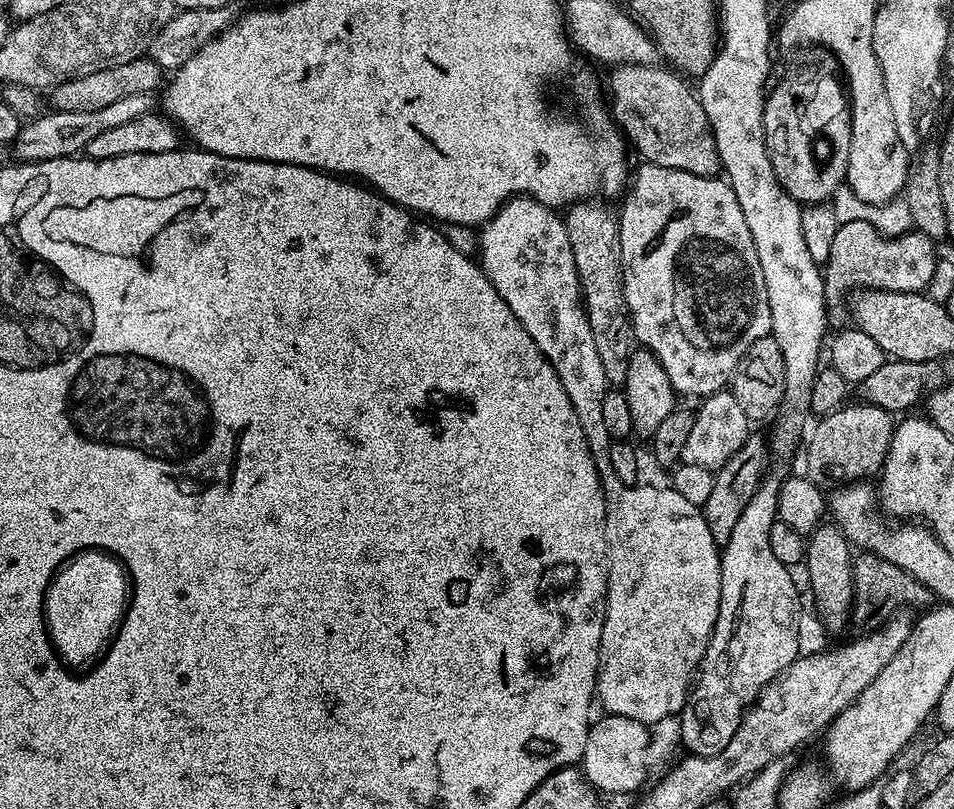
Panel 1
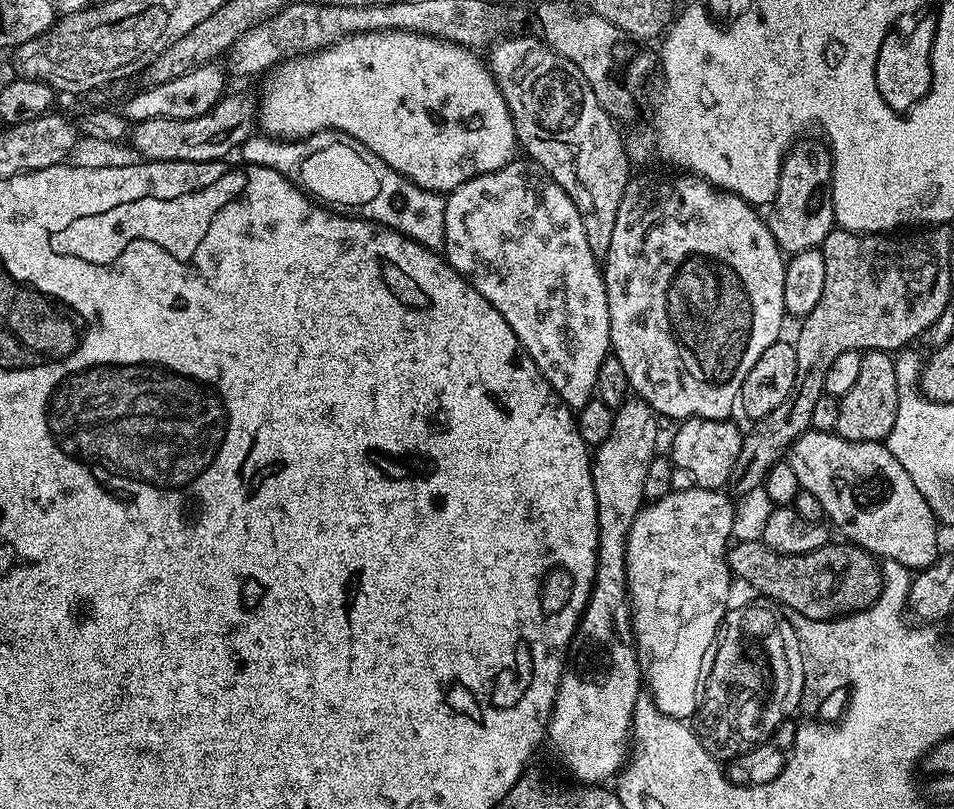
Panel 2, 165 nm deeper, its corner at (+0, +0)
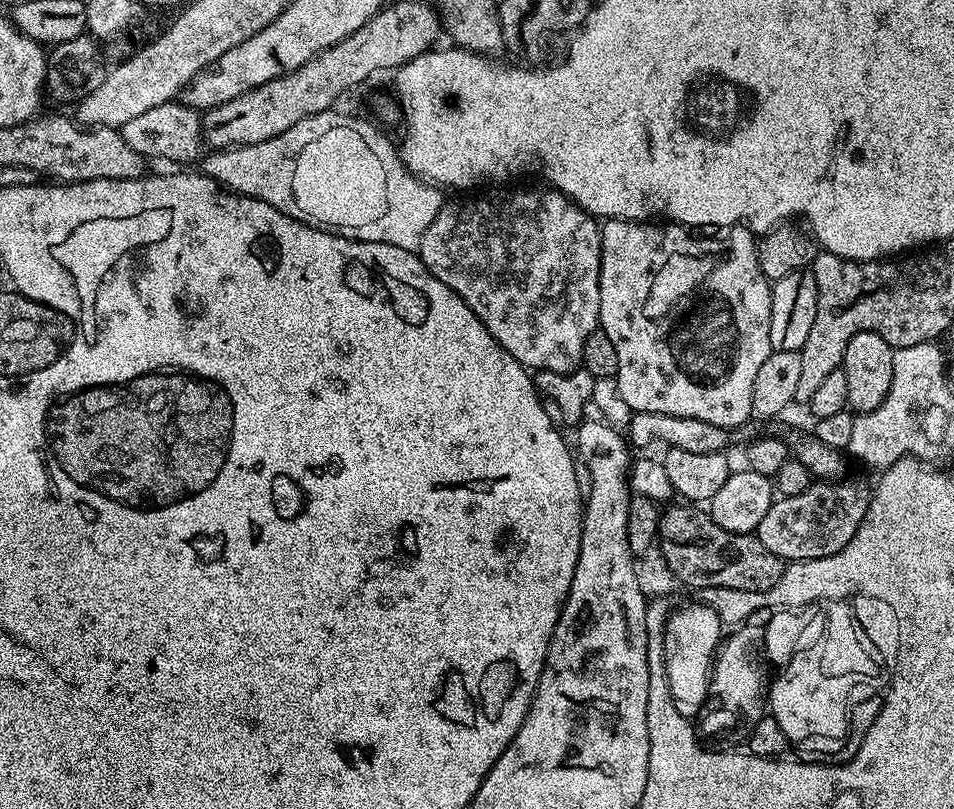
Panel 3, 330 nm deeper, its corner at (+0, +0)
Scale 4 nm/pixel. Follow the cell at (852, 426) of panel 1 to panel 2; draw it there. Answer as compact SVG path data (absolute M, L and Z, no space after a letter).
M865 351L862 371L851 390L839 397L840 409L835 433L850 442L884 442L894 425L898 413L898 382L895 381L895 362L887 352Z

